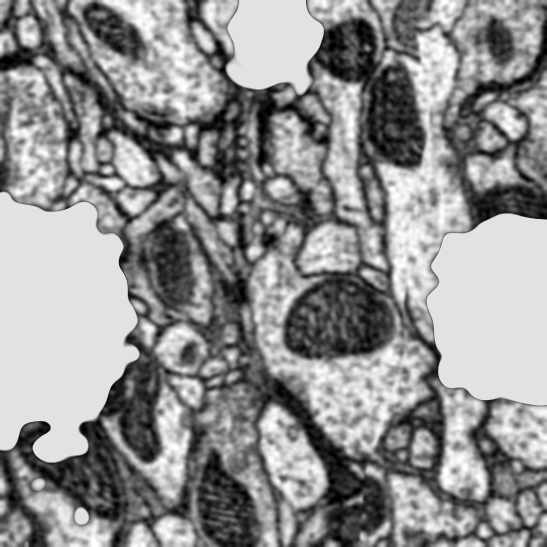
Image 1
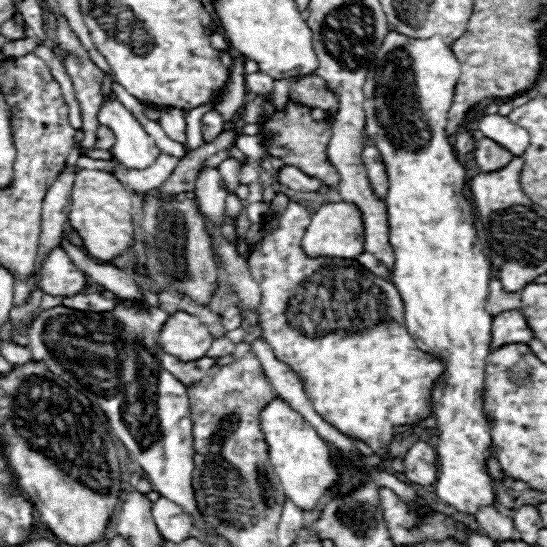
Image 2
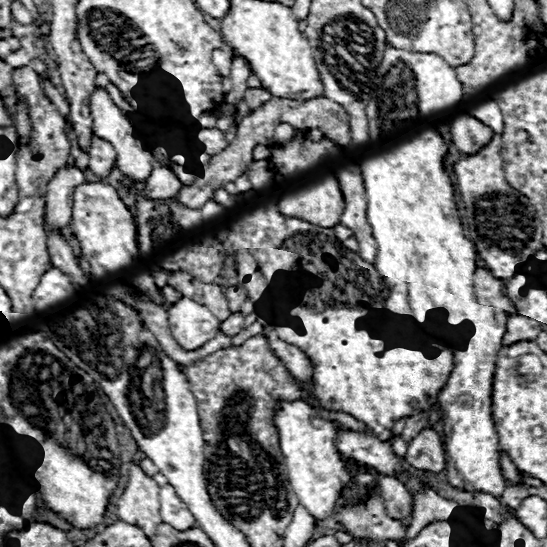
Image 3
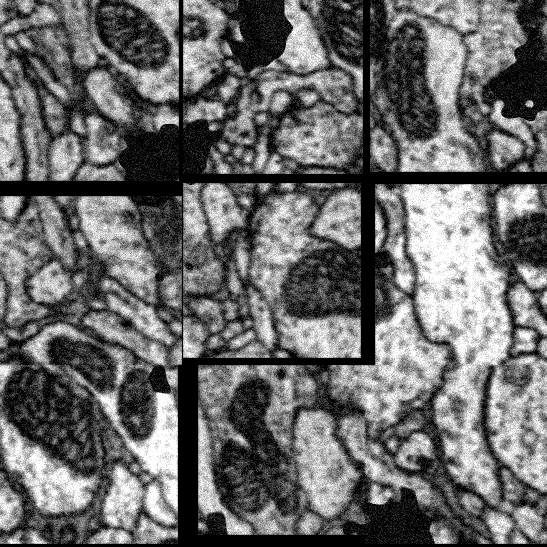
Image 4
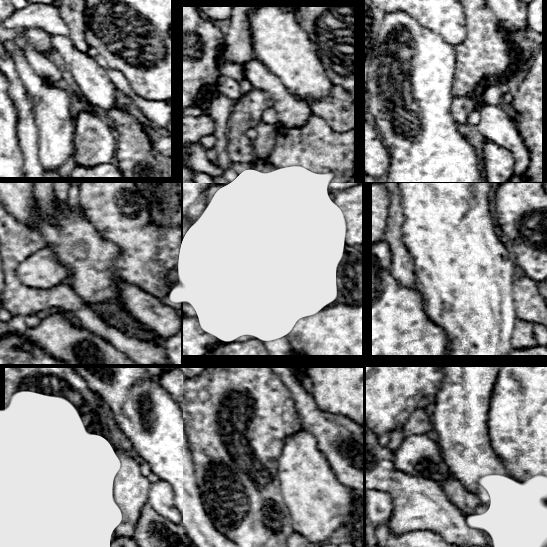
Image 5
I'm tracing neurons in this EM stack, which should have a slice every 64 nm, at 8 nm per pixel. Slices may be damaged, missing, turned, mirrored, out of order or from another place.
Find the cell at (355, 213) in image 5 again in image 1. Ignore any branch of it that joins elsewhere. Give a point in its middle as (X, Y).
(332, 248)

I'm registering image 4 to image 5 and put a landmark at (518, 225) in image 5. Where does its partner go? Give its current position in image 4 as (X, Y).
(521, 236)

